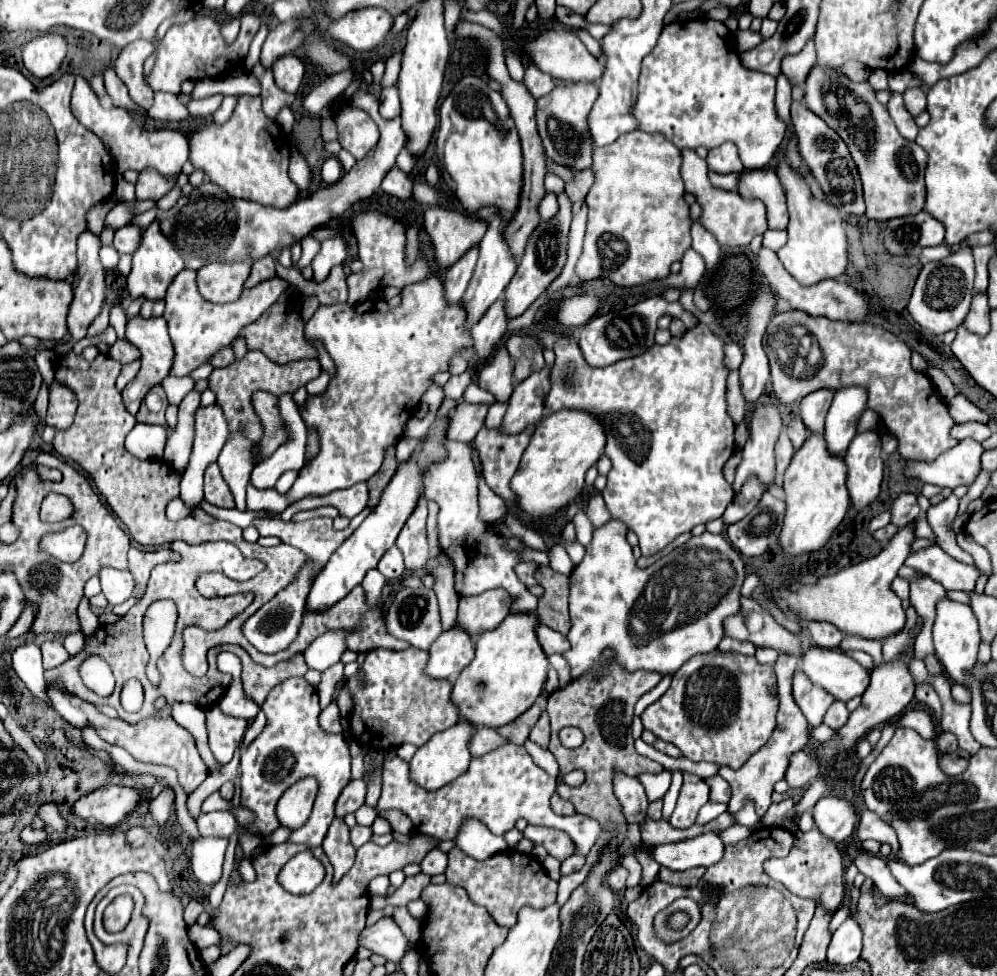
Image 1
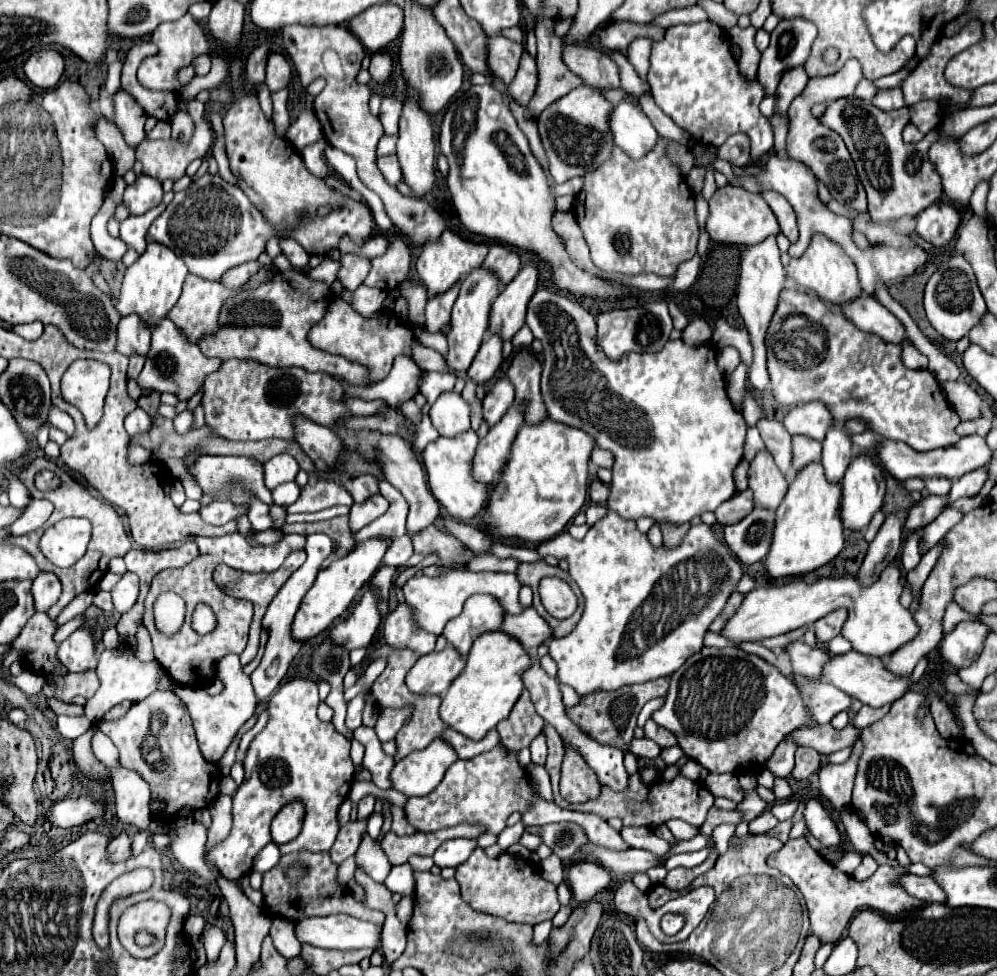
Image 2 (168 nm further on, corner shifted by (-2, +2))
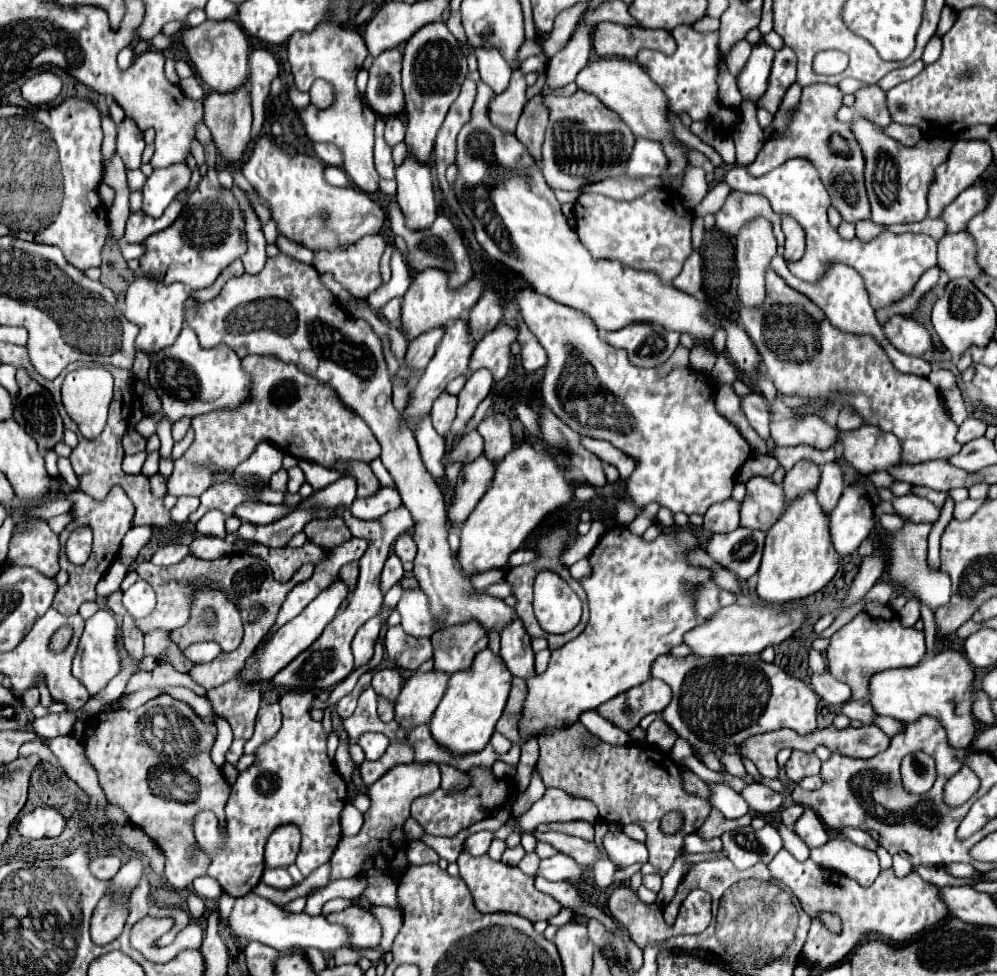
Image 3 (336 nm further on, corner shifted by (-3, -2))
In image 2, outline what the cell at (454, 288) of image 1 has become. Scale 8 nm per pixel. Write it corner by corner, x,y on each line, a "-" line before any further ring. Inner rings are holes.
454,286
446,294
436,294
426,304
426,330
428,332
440,332
450,322
450,310
458,296
460,286

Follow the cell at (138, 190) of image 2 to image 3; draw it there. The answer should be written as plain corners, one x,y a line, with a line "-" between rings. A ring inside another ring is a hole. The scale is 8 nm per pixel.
185,162
153,170
143,186
143,212
159,218
163,210
175,200
175,196
189,186
191,170

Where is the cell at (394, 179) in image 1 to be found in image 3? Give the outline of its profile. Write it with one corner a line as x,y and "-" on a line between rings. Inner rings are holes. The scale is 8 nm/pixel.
379,118
375,126
375,168
381,178
395,178
395,164
391,160
391,148
383,140
385,122

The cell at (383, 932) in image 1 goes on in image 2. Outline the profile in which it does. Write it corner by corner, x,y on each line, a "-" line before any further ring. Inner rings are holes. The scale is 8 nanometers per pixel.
334,914
334,916
322,916
322,918
306,918
298,922
296,938
300,942
320,946
320,948
376,950
382,938
382,926
352,918
352,916

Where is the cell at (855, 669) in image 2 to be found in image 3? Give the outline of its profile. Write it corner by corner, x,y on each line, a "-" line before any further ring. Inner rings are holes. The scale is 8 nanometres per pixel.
943,650
935,656
927,656
919,666
913,668
895,668
895,670
883,670
871,678
871,704
875,706
875,712
879,716
891,716
901,722
915,722
921,716
933,716
941,722
949,736
949,744
955,748
967,748
971,744
971,738
975,738
975,718
971,714
971,702
975,702
975,670
967,662
967,658
957,650

